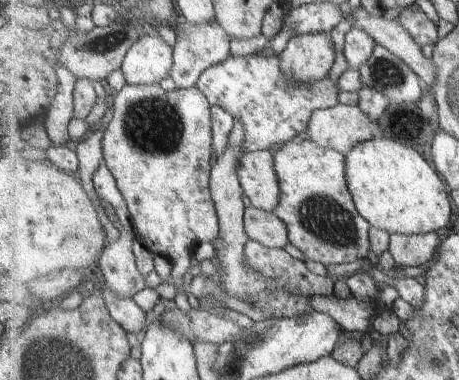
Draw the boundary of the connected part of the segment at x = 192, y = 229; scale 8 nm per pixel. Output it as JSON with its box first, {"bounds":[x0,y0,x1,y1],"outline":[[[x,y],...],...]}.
{"bounds":[103,36,221,311],"outline":[[[142,36],[124,58],[121,71],[126,84],[113,99],[113,116],[107,125],[103,139],[104,163],[116,178],[117,186],[130,213],[132,230],[136,239],[143,242],[152,253],[166,257],[171,264],[170,278],[177,290],[172,299],[180,311],[191,310],[185,294],[182,277],[192,265],[194,245],[204,241],[214,244],[221,232],[219,213],[211,194],[212,123],[210,123],[211,101],[199,87],[176,88],[165,91],[158,84],[171,75],[174,47],[160,36]]]}

